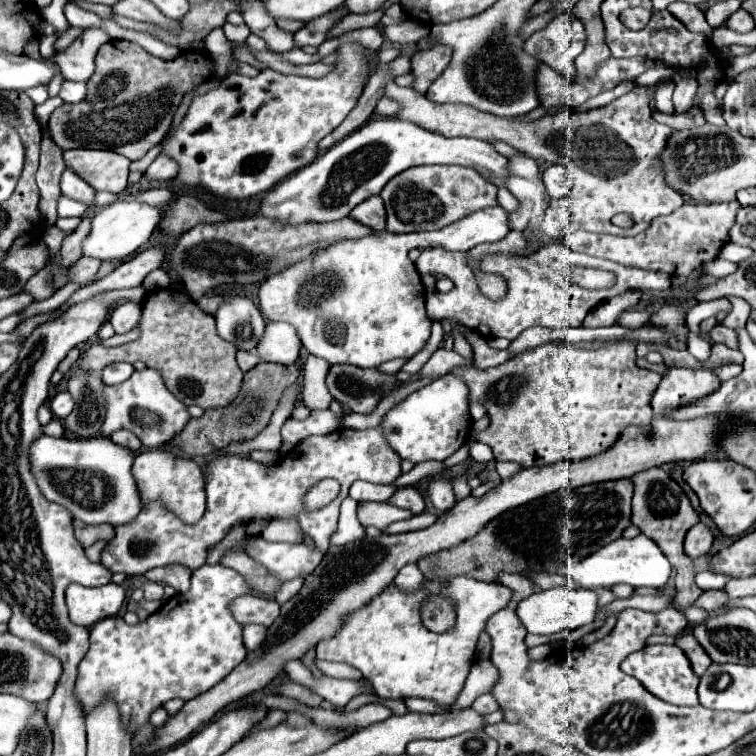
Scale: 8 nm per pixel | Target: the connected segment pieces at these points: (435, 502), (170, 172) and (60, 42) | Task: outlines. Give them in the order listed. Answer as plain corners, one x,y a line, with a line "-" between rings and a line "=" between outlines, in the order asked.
444,476
442,480
434,480
434,482
430,482
430,486
428,486
428,494
430,494
432,506
436,508
438,514
450,510
450,508
456,504
454,494
452,494
452,480
450,480
450,476
=
158,156
150,166
148,170
144,172
144,178
148,182
164,182
168,178
174,178
174,174
178,172
178,166
174,166
174,162
170,162
170,158
162,158
=
70,27
64,34
60,35
55,42
56,50
63,50
69,46
84,30
80,27

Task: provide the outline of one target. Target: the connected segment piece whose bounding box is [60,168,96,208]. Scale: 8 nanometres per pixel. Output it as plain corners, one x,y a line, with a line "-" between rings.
70,168
64,170
60,186
62,186
62,194
64,194
64,196
82,202
82,204
86,204
88,208
94,206
94,196
96,196
96,192
92,190
90,184
86,184
82,178
78,178

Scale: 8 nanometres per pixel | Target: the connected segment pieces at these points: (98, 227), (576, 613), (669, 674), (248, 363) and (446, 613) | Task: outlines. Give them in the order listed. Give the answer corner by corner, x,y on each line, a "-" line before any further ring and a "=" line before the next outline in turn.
114,202
102,208
94,218
88,236
82,242
82,256
104,260
118,260
134,254
142,244
148,242
150,234
158,226
162,218
162,210
142,204
142,202
=
562,586
562,588
540,590
540,592
530,594
524,600
520,600
516,614
528,632
534,632
540,636
550,636
550,634
558,634
562,630
574,630
578,626
592,622
596,608
598,608
598,594
594,590
586,590
586,588
572,590
568,586
=
654,644
644,646
638,652
632,652
626,656
626,660
620,666
626,674
634,676
650,694
656,698
674,704
674,706
698,706
698,678
690,668
690,660
678,646
666,646
666,644
=
238,352
236,354
236,360
238,360
238,366
240,366
242,372
248,372
254,364
260,362
258,354
254,354
254,352
=
432,598
422,606
422,622
432,632
448,632
454,626
454,618
450,600

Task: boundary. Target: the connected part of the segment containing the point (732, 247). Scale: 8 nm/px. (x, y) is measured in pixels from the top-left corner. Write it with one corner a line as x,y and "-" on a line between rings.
728,244
722,248
722,254
720,258
724,260
730,260
730,262
742,262
742,260
748,260
752,256
752,248
746,248
746,246
740,246
740,244

